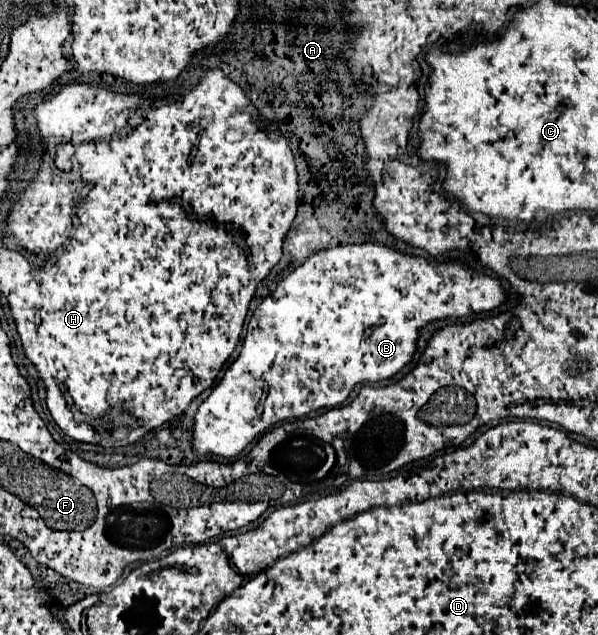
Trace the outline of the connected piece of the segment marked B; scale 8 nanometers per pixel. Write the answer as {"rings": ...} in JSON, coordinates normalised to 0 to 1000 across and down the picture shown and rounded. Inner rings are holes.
{"rings":[[[617,381],[543,391],[477,435],[460,460],[426,485],[400,564],[329,643],[319,709],[333,718],[393,721],[423,690],[453,671],[540,643],[564,643],[597,605],[657,595],[691,567],[701,523],[717,507],[821,491],[844,476],[848,460],[838,444],[818,431],[788,425],[774,409],[717,413],[707,403]]]}

